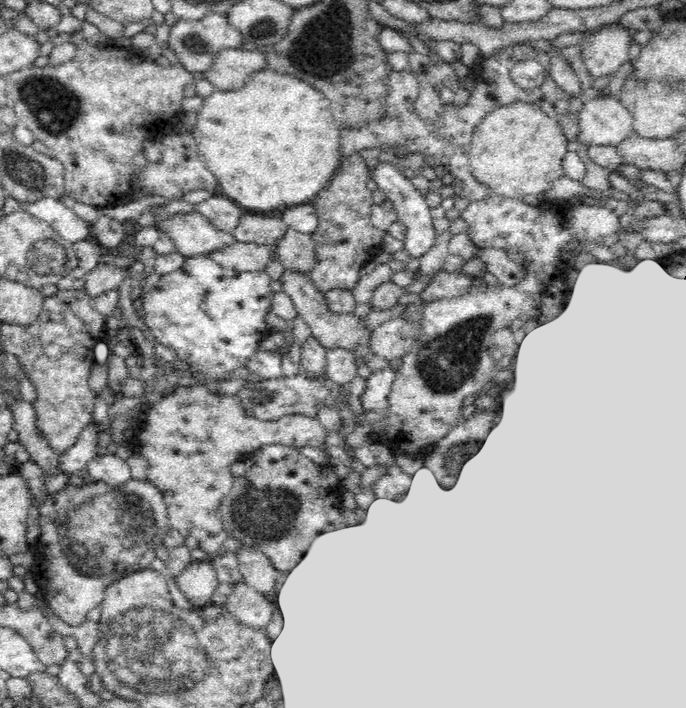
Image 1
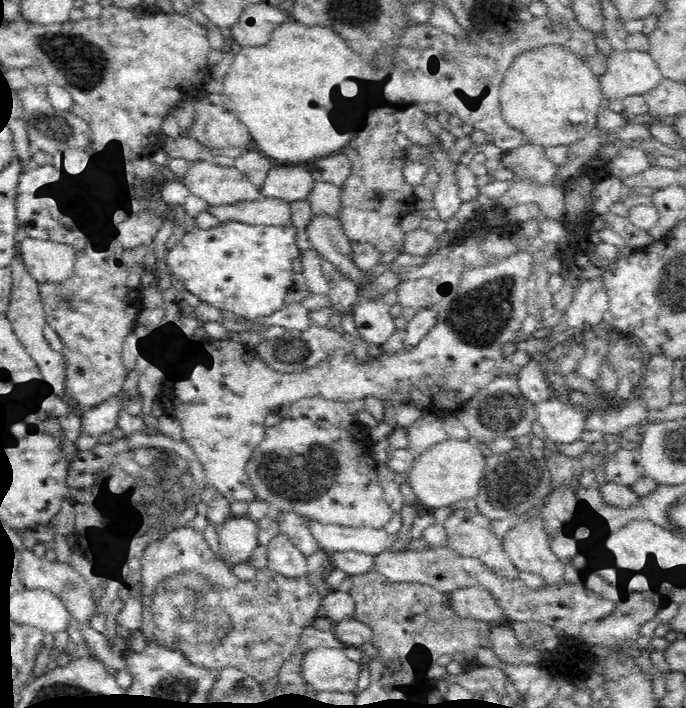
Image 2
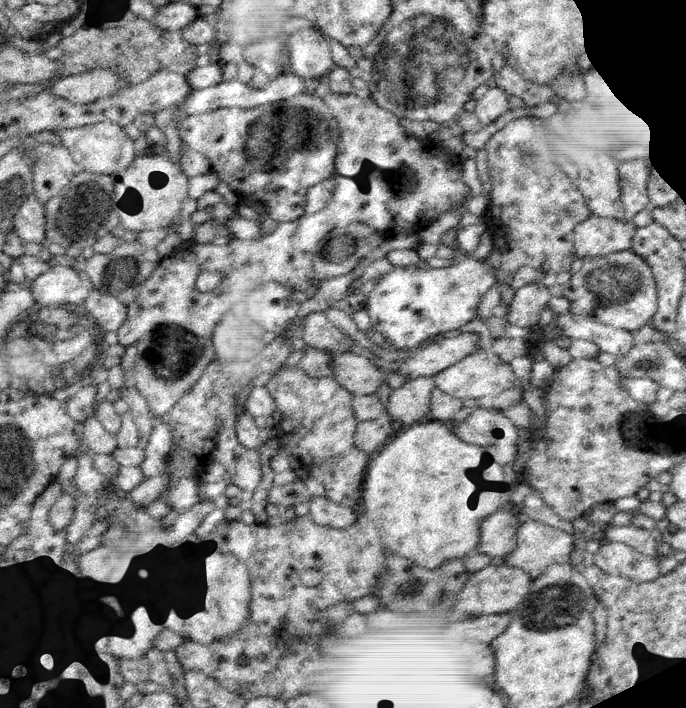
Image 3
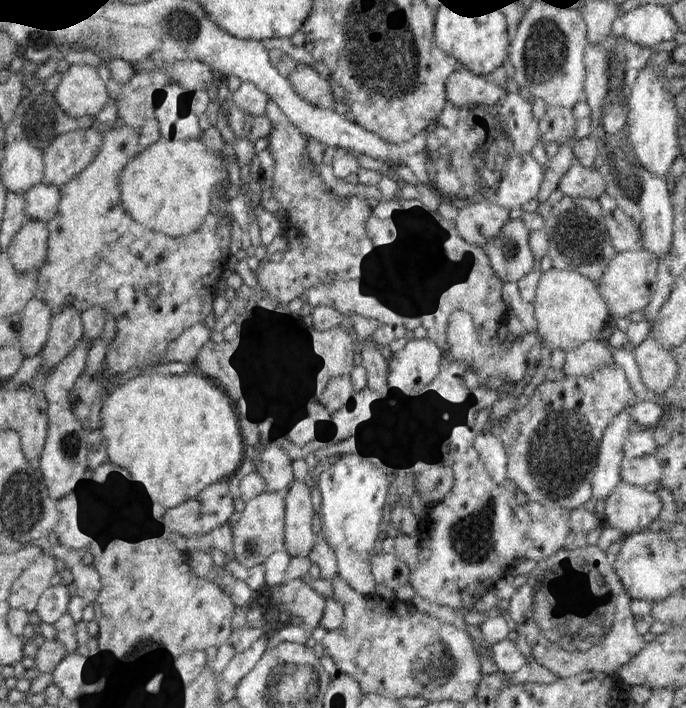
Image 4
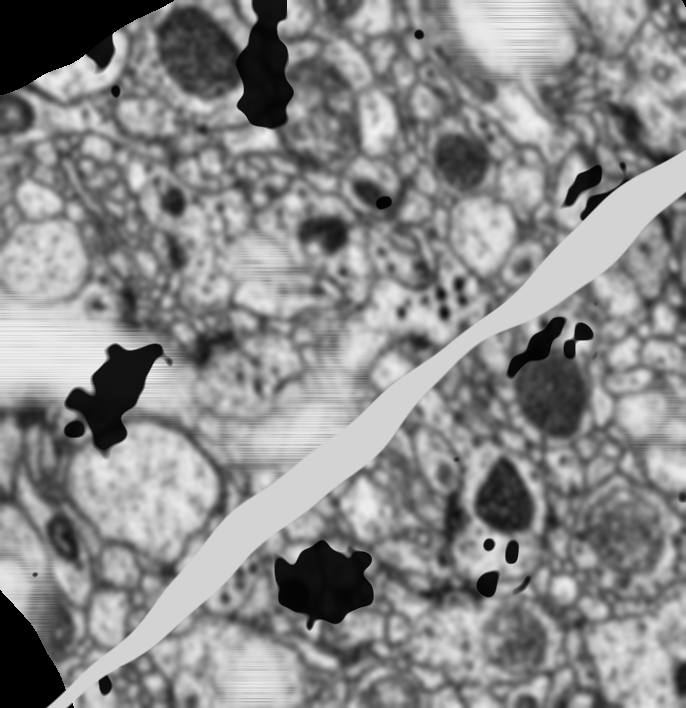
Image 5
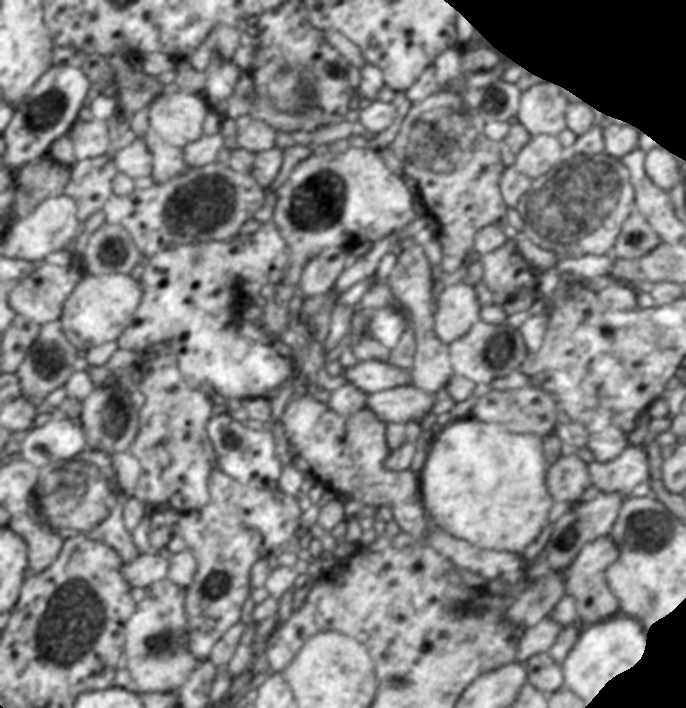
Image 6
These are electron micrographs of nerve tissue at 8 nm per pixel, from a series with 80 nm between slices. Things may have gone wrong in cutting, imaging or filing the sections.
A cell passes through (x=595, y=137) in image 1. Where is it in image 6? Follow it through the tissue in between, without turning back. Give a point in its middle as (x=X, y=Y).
(x=274, y=707)

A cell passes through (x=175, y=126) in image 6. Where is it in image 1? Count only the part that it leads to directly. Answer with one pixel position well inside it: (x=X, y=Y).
(x=198, y=582)

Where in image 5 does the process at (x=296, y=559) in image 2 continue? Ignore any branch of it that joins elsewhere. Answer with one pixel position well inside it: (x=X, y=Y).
(x=617, y=383)

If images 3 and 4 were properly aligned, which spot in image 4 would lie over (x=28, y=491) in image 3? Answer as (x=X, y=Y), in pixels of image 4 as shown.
(x=347, y=70)

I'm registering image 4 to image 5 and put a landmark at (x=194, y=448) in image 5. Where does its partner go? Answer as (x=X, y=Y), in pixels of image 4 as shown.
(x=226, y=417)

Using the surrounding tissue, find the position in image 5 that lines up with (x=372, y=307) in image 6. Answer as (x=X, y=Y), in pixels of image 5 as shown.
(x=387, y=501)

